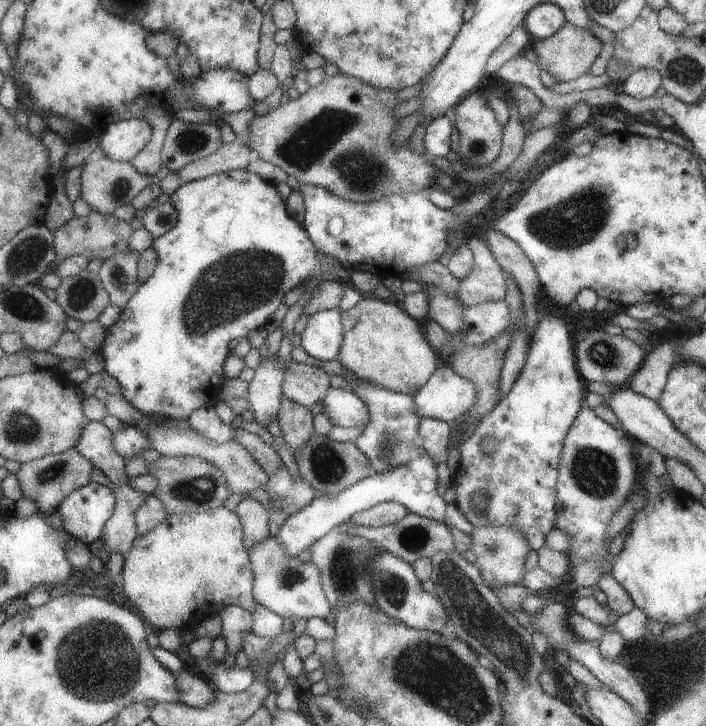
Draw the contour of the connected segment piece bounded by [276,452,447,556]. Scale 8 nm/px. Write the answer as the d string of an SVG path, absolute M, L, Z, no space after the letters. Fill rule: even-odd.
M418 452L406 464L377 472L336 496L315 498L312 504L290 516L276 536L292 556L298 556L302 550L310 549L331 530L336 529L340 522L350 522L356 513L386 501L397 502L405 506L410 513L444 523L447 503L436 492L437 474L437 462L428 453Z

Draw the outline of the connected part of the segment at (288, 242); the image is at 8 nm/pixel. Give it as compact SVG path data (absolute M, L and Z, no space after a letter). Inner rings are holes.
M238 169L218 174L191 182L184 183L171 196L171 202L178 209L179 221L177 225L154 240L154 248L158 251L160 262L156 272L150 280L147 280L142 288L134 295L129 305L122 311L120 318L113 326L108 328L105 343L101 353L105 361L106 372L115 376L121 384L123 395L138 409L148 415L160 415L173 419L190 419L194 412L204 407L216 407L222 400L222 389L228 377L225 373L227 360L231 358L228 348L234 340L246 338L250 332L266 326L276 310L282 306L286 294L294 290L296 286L309 282L312 278L321 277L328 272L336 272L342 281L348 282L352 270L346 266L323 266L326 262L316 243L310 238L309 232L304 225L292 217L287 209L287 199L282 198L277 185L267 181L261 174L248 169Z

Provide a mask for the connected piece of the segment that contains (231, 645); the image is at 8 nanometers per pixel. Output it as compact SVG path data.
M228 605L221 615L225 622L222 638L226 643L226 652L236 657L242 650L245 650L247 637L251 633L255 633L254 615L250 610L238 605Z

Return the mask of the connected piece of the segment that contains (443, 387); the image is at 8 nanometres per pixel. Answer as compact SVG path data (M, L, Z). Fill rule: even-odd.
M450 365L440 366L415 394L415 411L420 422L423 418L435 418L452 424L476 402L476 397L473 382L460 377Z

